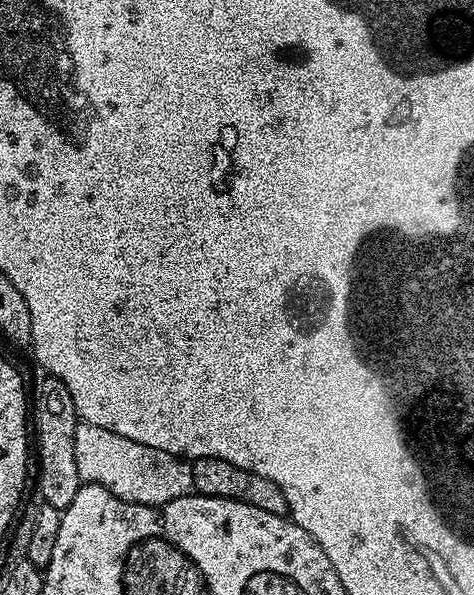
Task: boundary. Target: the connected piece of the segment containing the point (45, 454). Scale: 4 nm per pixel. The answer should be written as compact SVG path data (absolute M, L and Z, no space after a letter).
M49 375L42 379L39 393L33 396L33 440L39 443L39 492L43 495L42 503L62 510L73 502L81 483L77 474L77 454L73 454L77 417L65 382Z

